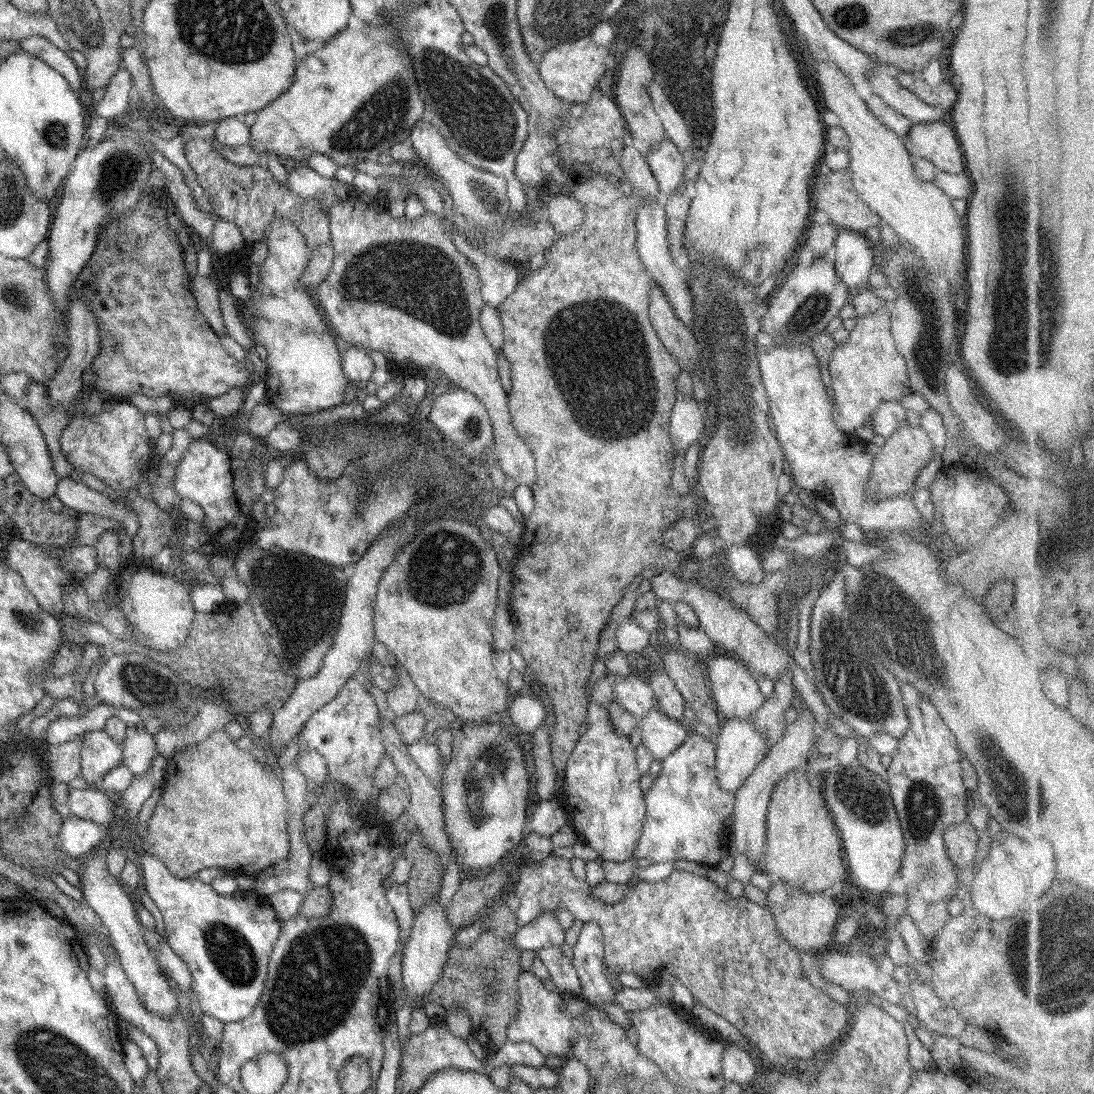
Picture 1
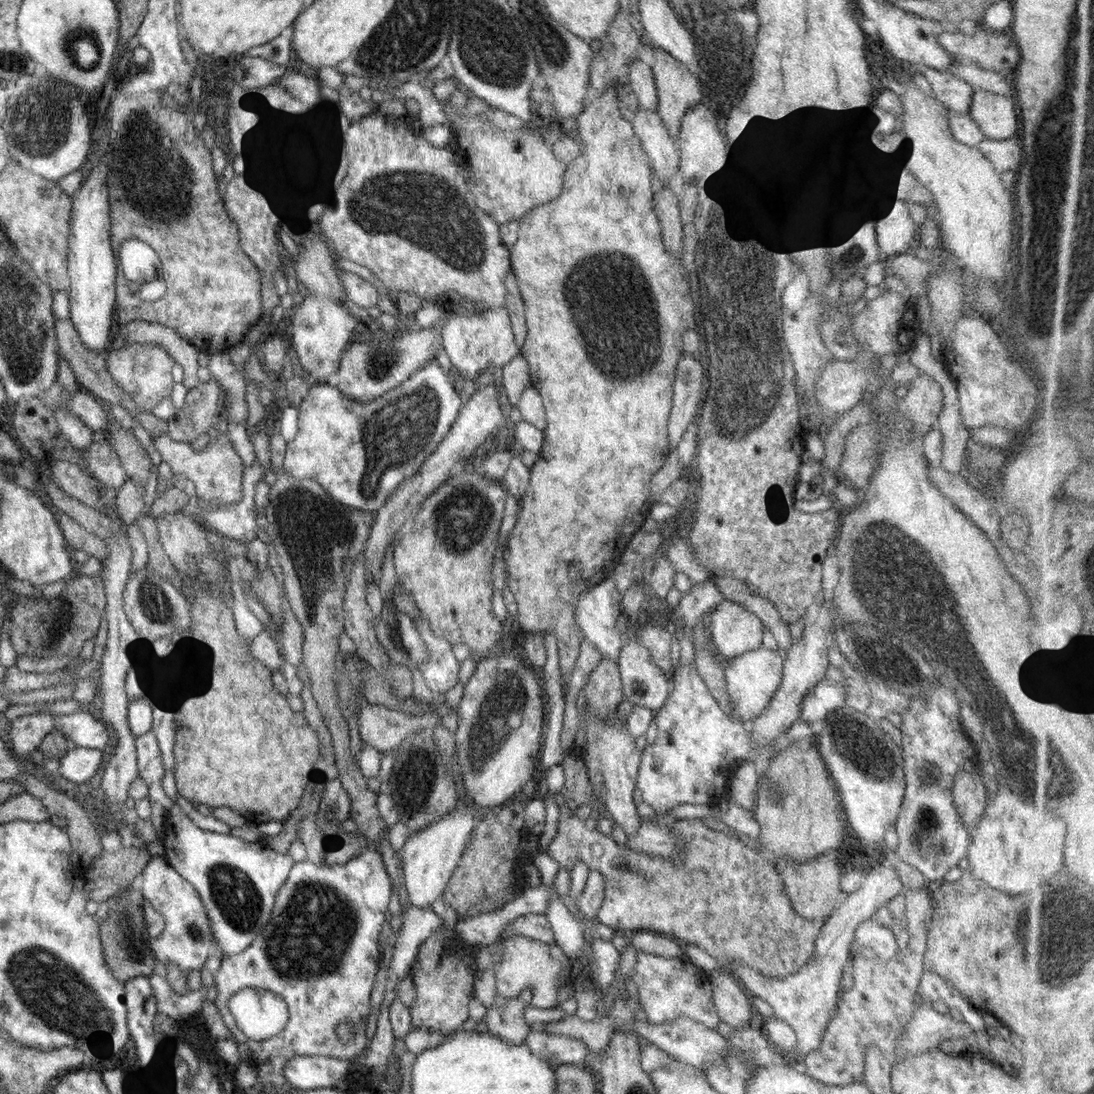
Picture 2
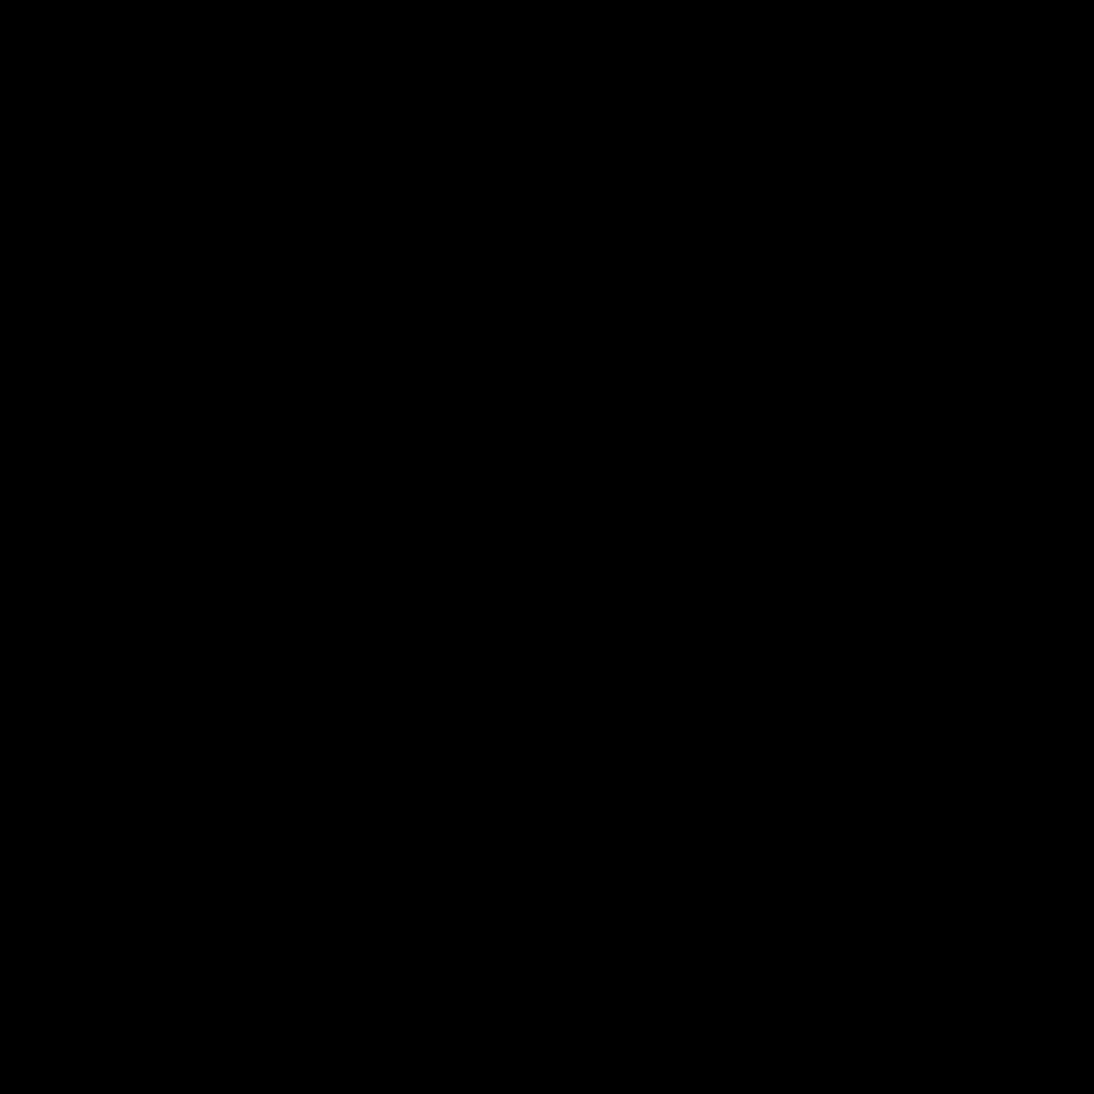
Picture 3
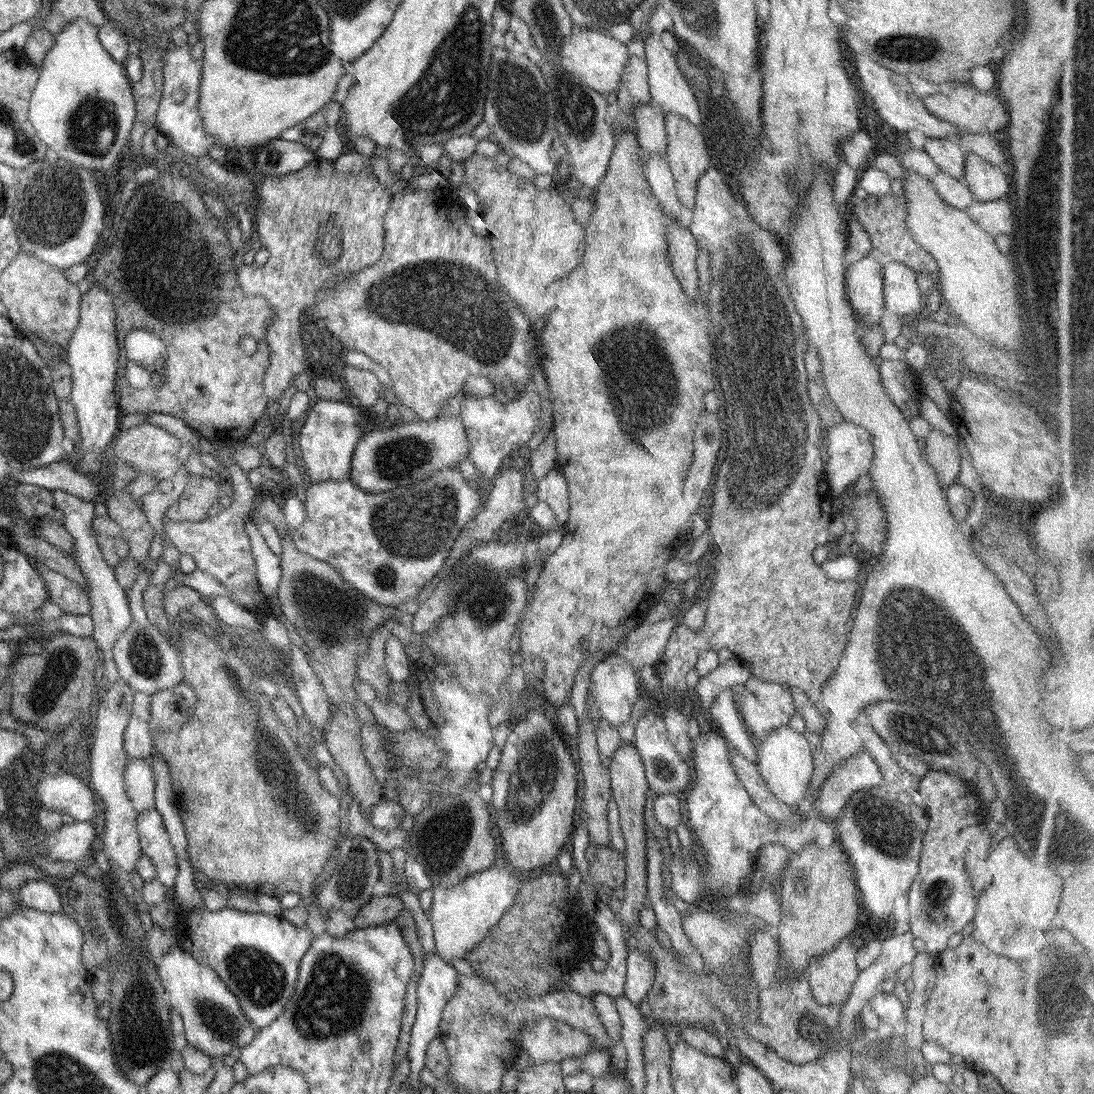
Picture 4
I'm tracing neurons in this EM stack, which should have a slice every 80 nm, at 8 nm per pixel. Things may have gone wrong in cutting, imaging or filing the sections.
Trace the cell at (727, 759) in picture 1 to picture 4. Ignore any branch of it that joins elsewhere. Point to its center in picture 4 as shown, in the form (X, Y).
(785, 759)

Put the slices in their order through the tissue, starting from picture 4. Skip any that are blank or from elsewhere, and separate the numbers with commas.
4, 2, 1

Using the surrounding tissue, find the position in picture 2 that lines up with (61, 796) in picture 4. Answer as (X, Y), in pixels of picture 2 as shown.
(64, 727)

